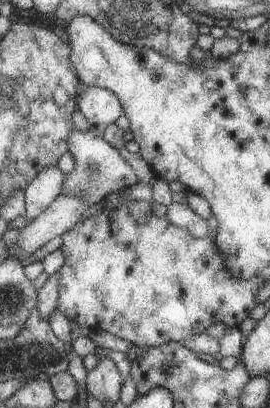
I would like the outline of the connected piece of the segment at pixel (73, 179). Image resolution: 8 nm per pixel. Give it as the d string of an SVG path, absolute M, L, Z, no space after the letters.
M94 126L89 130L75 130L70 138L71 152L77 166L68 174L64 193L83 197L90 205L108 198L111 193L133 186L138 182L135 170L121 157L119 151L106 139L105 127Z

